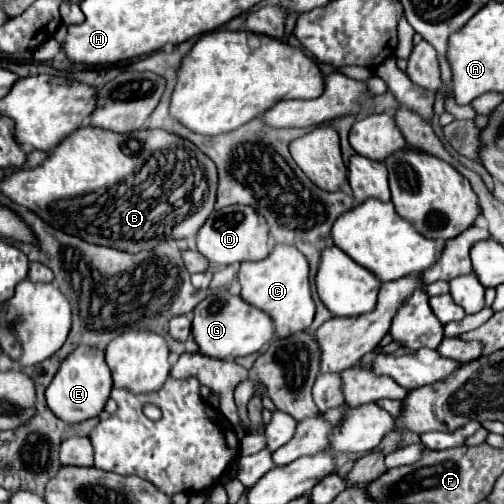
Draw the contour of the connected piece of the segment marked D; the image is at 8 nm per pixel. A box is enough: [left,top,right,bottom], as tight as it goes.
[196,205,270,265]

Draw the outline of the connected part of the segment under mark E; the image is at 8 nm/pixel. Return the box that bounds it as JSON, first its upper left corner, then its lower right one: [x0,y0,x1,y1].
[46,347,112,425]

